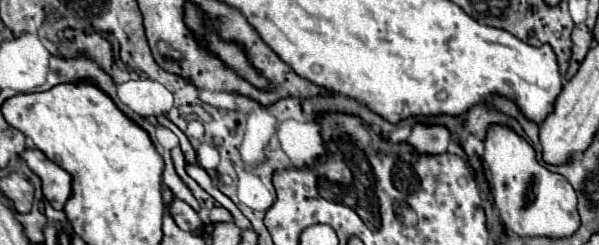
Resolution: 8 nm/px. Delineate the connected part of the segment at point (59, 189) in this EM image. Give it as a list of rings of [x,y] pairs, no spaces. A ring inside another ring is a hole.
[[[26,149],[22,159],[42,179],[44,197],[52,203],[54,209],[62,209],[70,197],[70,175],[56,163],[50,163],[50,159],[46,159],[46,155],[42,155],[38,149]]]

